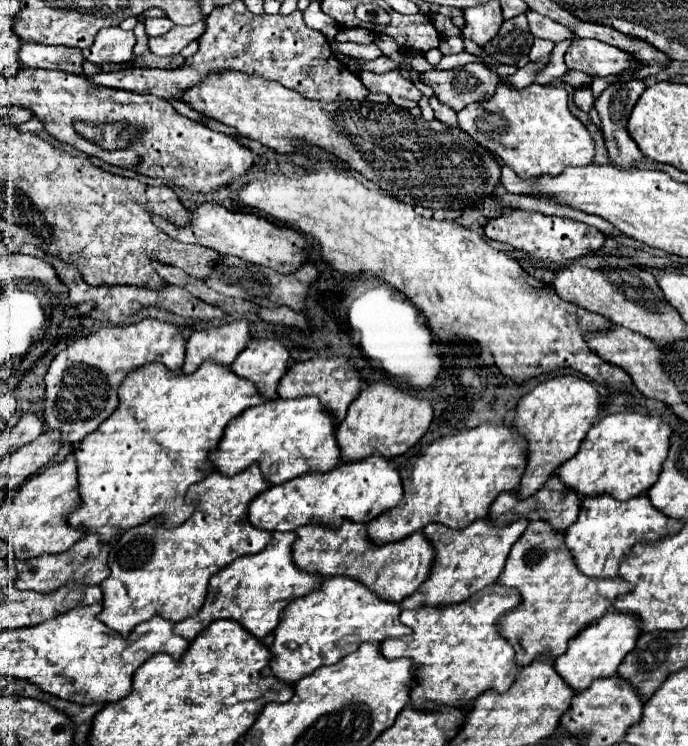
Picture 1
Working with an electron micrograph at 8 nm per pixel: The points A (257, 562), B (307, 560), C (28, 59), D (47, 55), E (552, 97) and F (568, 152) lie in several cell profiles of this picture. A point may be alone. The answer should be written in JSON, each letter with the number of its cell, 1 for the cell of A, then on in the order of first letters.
{"A":1,"B":2,"C":3,"D":3,"E":4,"F":4}

